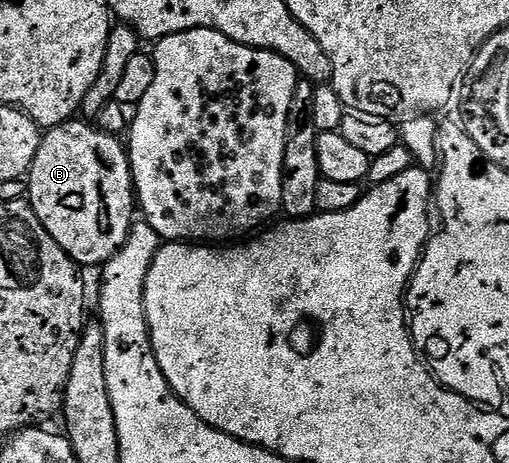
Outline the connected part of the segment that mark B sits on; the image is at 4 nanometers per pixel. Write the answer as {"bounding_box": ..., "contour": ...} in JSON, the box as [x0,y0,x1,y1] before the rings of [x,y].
{"bounding_box":[26,118,134,265],"contour":[[[80,118],[47,129],[26,177],[26,199],[40,225],[75,264],[104,265],[126,242],[134,223],[127,147],[119,135],[103,132],[95,123]]]}

